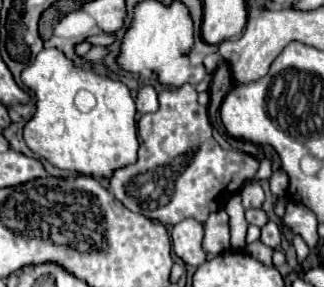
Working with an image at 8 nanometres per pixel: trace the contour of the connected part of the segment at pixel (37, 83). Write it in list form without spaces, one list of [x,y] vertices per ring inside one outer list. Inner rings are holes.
[[[47,48],[41,50],[35,58],[35,62],[31,66],[27,66],[21,72],[21,82],[25,86],[29,86],[29,90],[35,92],[35,104],[37,104],[37,112],[33,114],[33,118],[25,124],[23,130],[23,138],[27,142],[27,146],[41,158],[49,160],[53,166],[61,168],[61,170],[71,170],[71,172],[79,172],[79,174],[87,174],[87,176],[95,176],[95,178],[109,178],[113,170],[133,164],[137,160],[137,126],[135,126],[135,102],[131,98],[131,92],[125,84],[111,80],[111,78],[103,78],[97,76],[91,70],[85,68],[77,68],[71,60],[67,60],[59,50],[55,48]],[[77,90],[89,90],[95,94],[97,98],[97,106],[83,114],[75,108],[73,98],[77,94]]]

